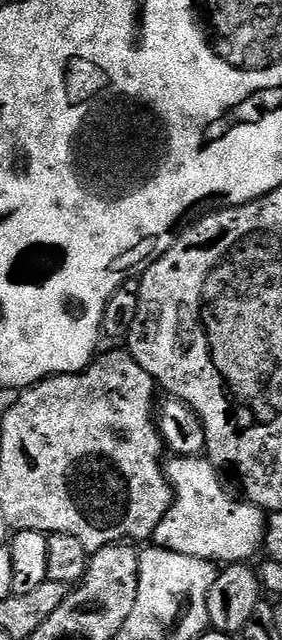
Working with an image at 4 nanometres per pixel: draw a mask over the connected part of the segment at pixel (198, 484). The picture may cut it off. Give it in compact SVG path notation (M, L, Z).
M172 457L164 472L175 496L164 519L157 525L153 544L193 558L223 564L248 560L265 542L265 512L247 501L232 499L220 483L219 472L204 457Z

